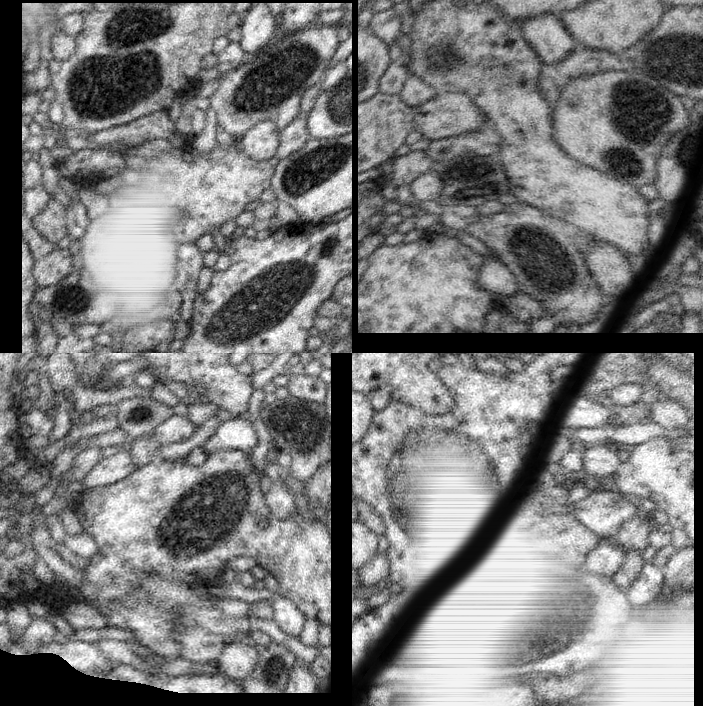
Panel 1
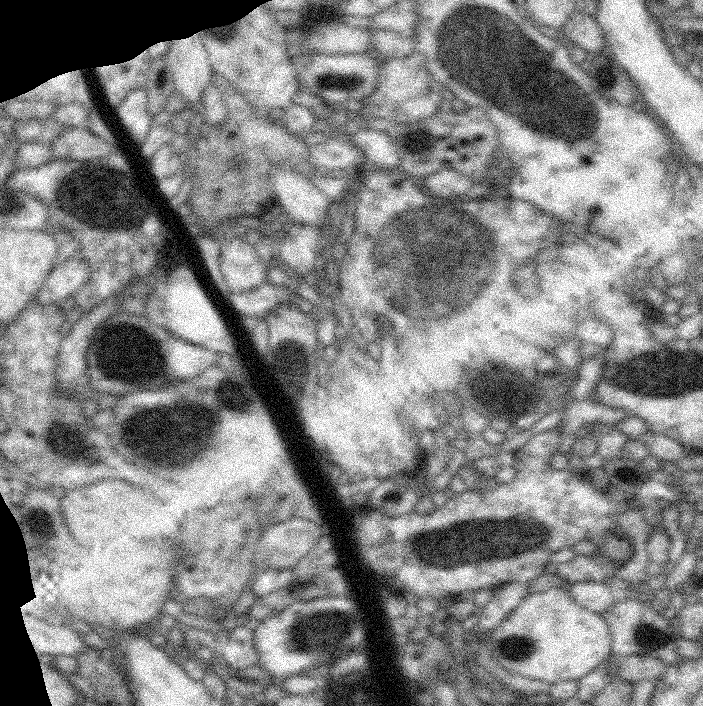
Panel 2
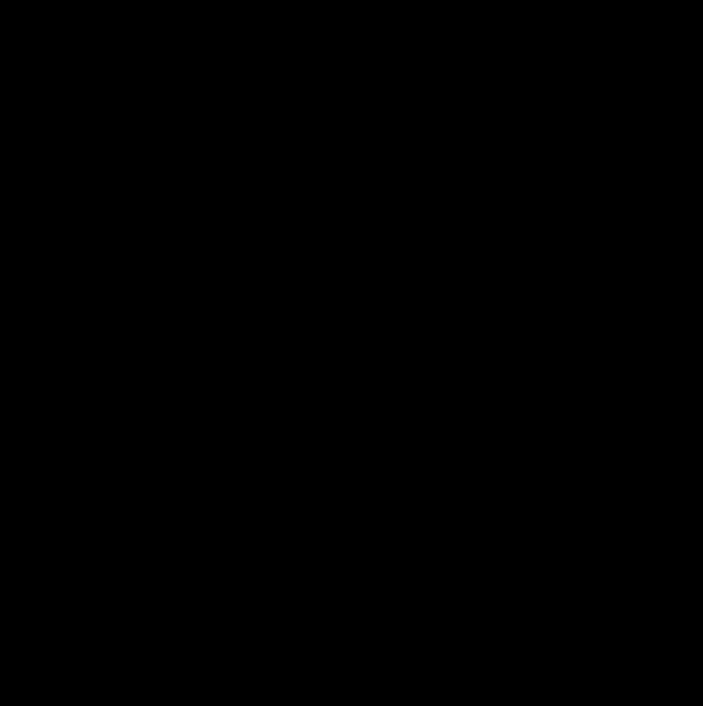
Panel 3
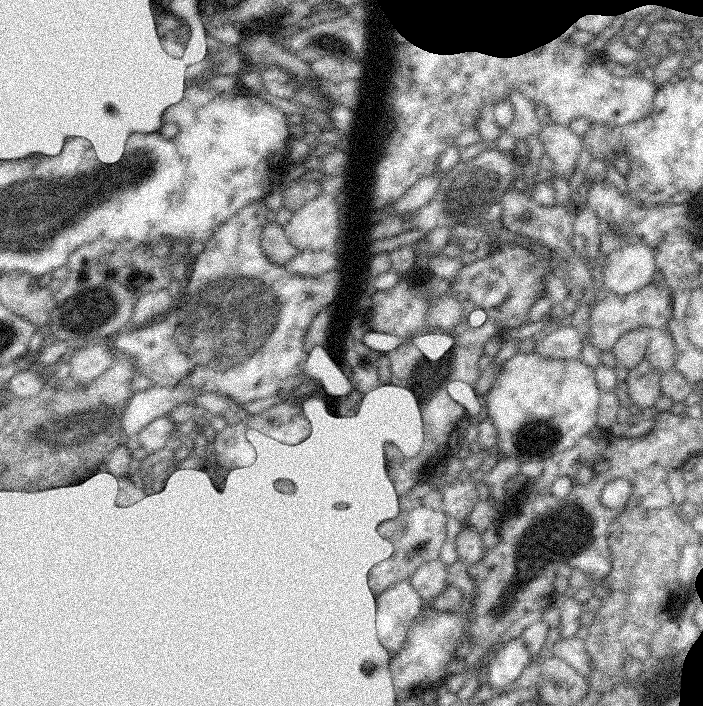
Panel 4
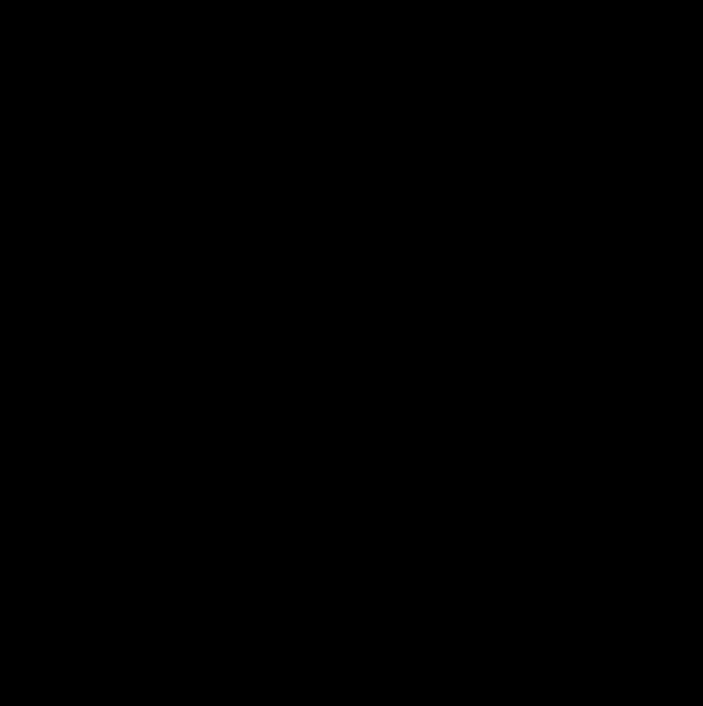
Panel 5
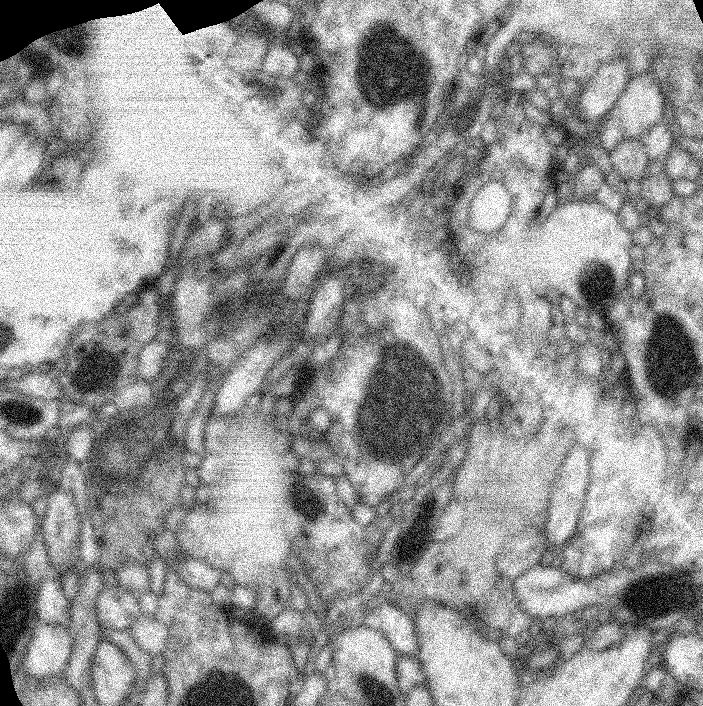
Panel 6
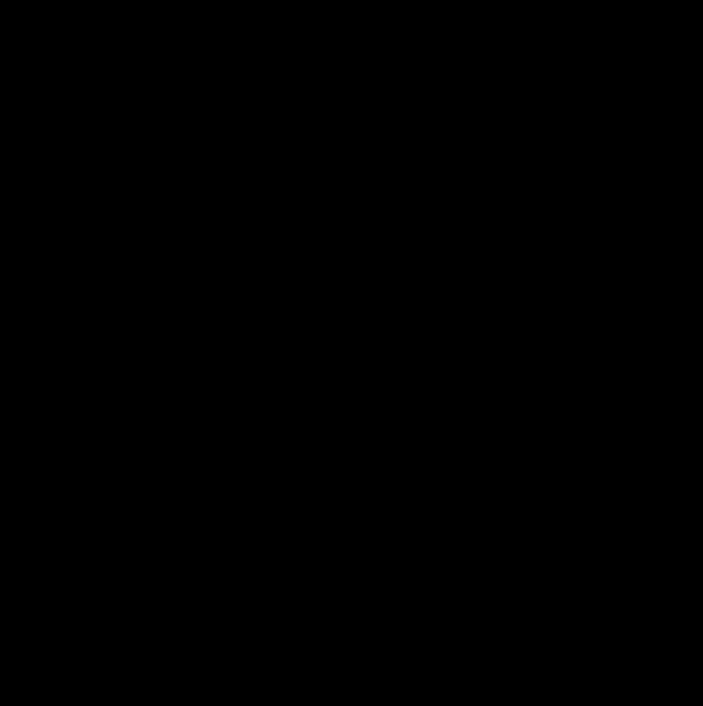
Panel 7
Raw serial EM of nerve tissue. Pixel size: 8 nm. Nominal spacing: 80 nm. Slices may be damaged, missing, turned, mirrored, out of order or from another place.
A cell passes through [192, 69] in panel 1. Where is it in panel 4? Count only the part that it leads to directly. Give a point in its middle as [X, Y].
[647, 543]

